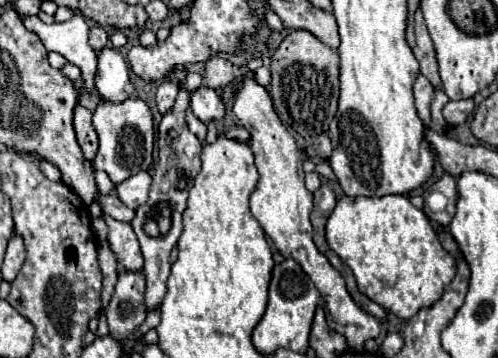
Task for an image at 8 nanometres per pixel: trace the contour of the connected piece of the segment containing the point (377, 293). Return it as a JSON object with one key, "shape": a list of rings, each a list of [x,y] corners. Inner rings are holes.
{"shape":[[[389,194],[381,198],[343,196],[327,220],[325,236],[329,248],[337,252],[341,260],[353,270],[359,290],[403,320],[409,320],[423,306],[429,306],[439,300],[443,286],[447,286],[455,276],[455,260],[443,250],[435,230],[429,224],[429,218],[421,210],[417,210],[409,202],[409,198],[399,194]]]}

